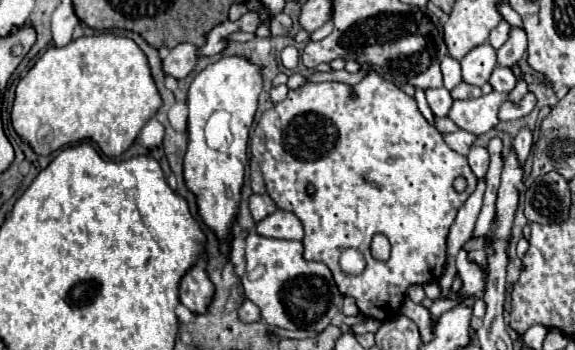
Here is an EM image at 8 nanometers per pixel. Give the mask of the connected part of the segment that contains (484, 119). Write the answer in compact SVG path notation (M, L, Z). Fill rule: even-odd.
M491 92L491 94L483 94L479 98L471 98L471 100L453 100L451 110L449 110L449 118L461 128L467 130L471 134L485 134L491 128L497 126L499 118L499 106L503 104L505 96L499 92Z

